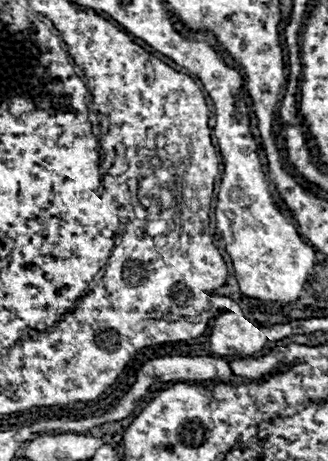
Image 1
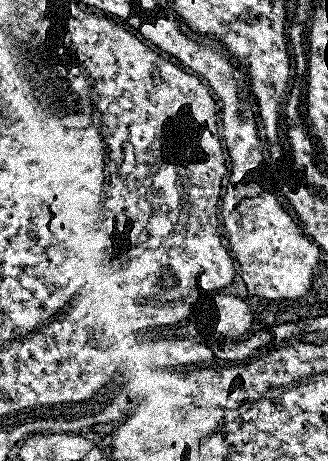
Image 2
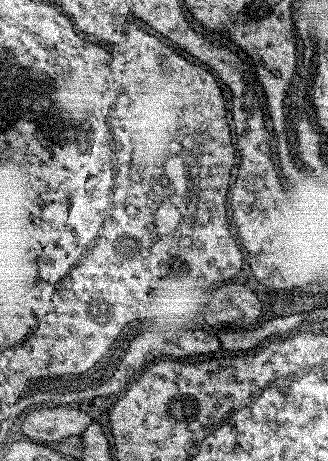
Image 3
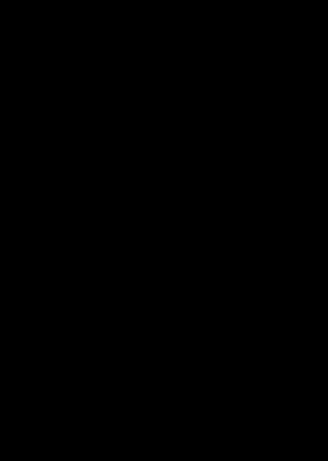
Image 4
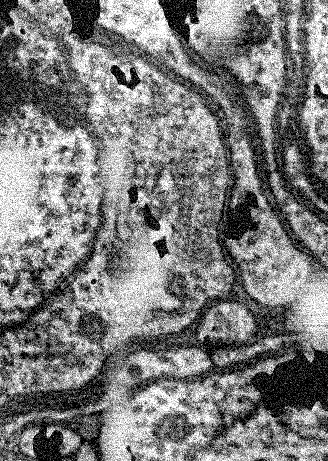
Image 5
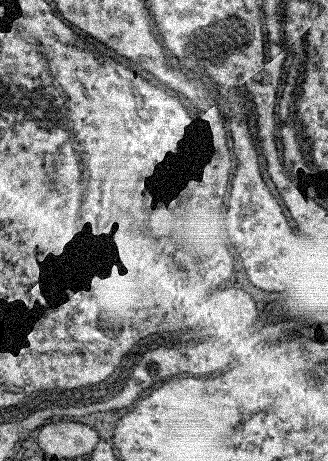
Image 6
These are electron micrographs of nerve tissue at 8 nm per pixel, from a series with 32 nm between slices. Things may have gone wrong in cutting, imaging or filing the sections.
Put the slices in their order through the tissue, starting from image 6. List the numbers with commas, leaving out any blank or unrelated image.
6, 5, 3, 2, 1

